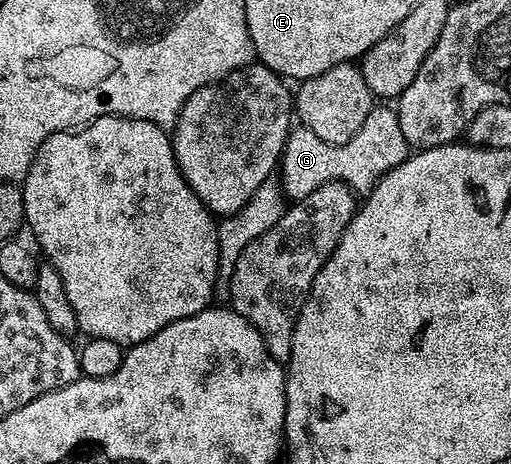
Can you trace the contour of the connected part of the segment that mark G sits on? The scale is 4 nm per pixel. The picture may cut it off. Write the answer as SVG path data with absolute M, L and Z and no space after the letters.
M375 105L368 112L368 120L364 120L360 132L356 132L352 140L339 146L320 140L320 136L316 136L316 132L312 132L307 126L295 125L282 149L280 185L283 195L290 200L307 198L309 194L316 192L316 188L329 182L343 182L358 196L369 194L370 189L385 174L392 172L392 168L396 168L412 153L408 140L404 140L397 109L390 107L389 110L386 106L389 105Z

